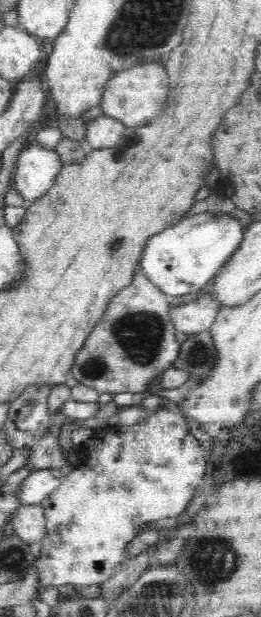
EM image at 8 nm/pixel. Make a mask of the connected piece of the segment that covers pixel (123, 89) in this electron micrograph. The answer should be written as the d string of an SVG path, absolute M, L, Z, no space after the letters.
M163 60L134 65L115 74L105 85L99 108L105 115L109 115L127 127L145 126L165 107L168 97L169 76Z

